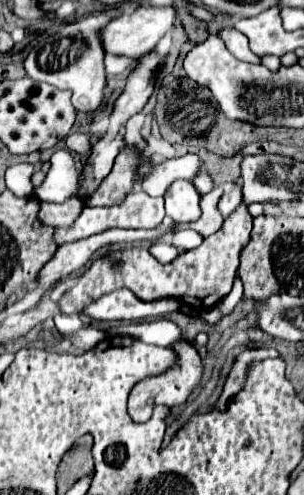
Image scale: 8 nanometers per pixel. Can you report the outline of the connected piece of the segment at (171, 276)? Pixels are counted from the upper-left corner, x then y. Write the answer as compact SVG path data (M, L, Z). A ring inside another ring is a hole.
M241 204L229 218L225 218L223 226L215 234L203 240L199 248L181 252L169 264L159 264L145 248L127 248L107 254L101 260L95 260L91 268L83 276L79 276L77 282L61 296L59 310L61 314L79 314L99 296L119 288L129 288L139 300L145 302L153 302L159 298L181 298L181 302L193 310L197 310L197 306L201 306L201 302L211 294L211 306L215 306L231 292L233 278L239 268L239 254L249 242L251 224L253 218L247 212L245 204Z

